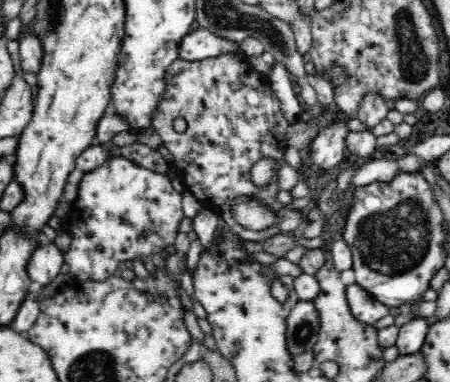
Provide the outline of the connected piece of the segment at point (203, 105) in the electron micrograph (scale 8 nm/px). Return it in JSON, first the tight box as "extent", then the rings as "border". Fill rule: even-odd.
{"extent":[153,50,304,242],"border":[[[239,50],[234,54],[223,54],[194,62],[177,58],[166,71],[165,82],[167,82],[165,101],[161,101],[161,105],[159,105],[157,117],[153,119],[153,128],[162,139],[162,145],[173,155],[172,167],[184,184],[186,191],[191,192],[203,203],[204,207],[216,211],[219,218],[229,224],[231,231],[241,241],[261,242],[278,234],[293,233],[303,221],[304,210],[287,210],[285,205],[277,202],[275,197],[277,197],[279,188],[277,188],[276,180],[273,180],[266,188],[259,190],[250,178],[253,165],[261,159],[273,158],[273,160],[277,160],[279,166],[284,165],[284,153],[288,148],[286,135],[290,124],[282,115],[279,99],[273,92],[268,76],[255,70],[246,53]],[[177,117],[183,117],[187,121],[188,127],[185,133],[175,132],[173,121]],[[239,196],[255,198],[255,200],[259,200],[259,204],[269,206],[271,212],[278,216],[279,222],[260,231],[241,226],[235,220],[235,214],[232,212],[235,198]]]}

